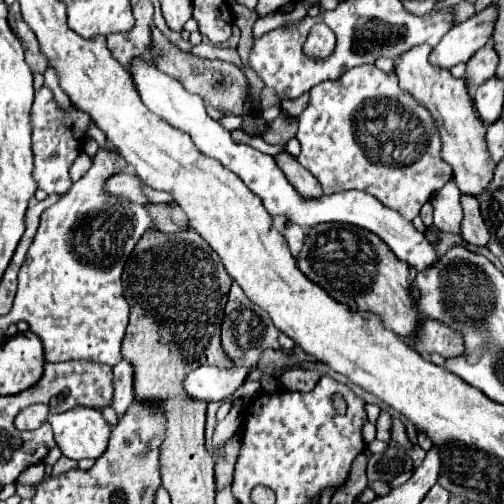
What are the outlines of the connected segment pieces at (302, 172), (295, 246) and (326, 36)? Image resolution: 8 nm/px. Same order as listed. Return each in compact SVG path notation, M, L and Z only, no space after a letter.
M283 149L279 155L275 155L275 161L277 161L279 169L285 173L287 181L291 181L291 185L295 185L295 189L299 189L299 193L303 193L303 197L323 195L319 181L297 161L297 157L287 153L287 149Z
M287 222L285 224L284 235L288 243L291 254L295 259L297 259L304 240L304 231L301 226L295 224L294 222Z
M317 23L311 31L309 31L309 37L303 45L303 53L315 61L319 59L325 59L333 53L335 49L335 33L323 25L323 23Z

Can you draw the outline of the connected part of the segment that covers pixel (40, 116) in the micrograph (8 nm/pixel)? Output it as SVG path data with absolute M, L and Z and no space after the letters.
M41 87L35 93L35 103L31 107L31 141L33 141L33 153L35 153L35 169L33 169L33 179L37 181L37 187L43 189L45 193L59 193L65 195L71 187L71 177L69 177L69 167L73 159L79 155L81 145L85 141L85 129L91 123L91 117L79 109L69 109L63 111L55 105L53 95L47 87Z

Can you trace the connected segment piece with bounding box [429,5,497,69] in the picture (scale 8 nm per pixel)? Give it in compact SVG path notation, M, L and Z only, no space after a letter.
M489 5L485 11L475 13L475 17L455 25L431 51L429 63L433 67L451 69L459 63L469 61L481 47L487 45L489 37L493 35L495 21L497 21L497 7Z

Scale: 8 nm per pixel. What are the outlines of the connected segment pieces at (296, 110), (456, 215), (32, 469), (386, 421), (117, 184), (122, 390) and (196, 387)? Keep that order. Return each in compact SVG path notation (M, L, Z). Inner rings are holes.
M307 93L303 97L297 97L295 101L281 101L281 107L283 107L285 115L297 117L307 107Z
M447 181L445 187L437 191L437 195L431 199L435 207L433 227L447 233L459 233L459 221L463 217L459 197L461 197L461 191L455 185L455 181Z
M35 463L35 465L29 465L27 471L23 471L19 477L17 477L17 483L21 485L37 485L45 479L45 465L43 463Z
M381 411L377 419L377 439L391 443L391 415L387 411Z
M125 171L125 173L115 173L113 177L109 177L105 181L105 191L109 195L117 195L117 197L125 197L129 201L135 201L135 203L141 203L141 205L147 205L149 201L145 199L145 195L141 193L139 189L139 177Z
M119 361L113 367L113 401L111 401L111 407L115 409L119 419L127 413L133 401L135 399L133 399L131 365L127 365L127 361Z
M199 367L191 371L185 381L183 389L189 397L199 401L223 401L233 395L237 387L243 385L247 379L247 371L243 367L231 367L231 369L217 369L217 367Z

